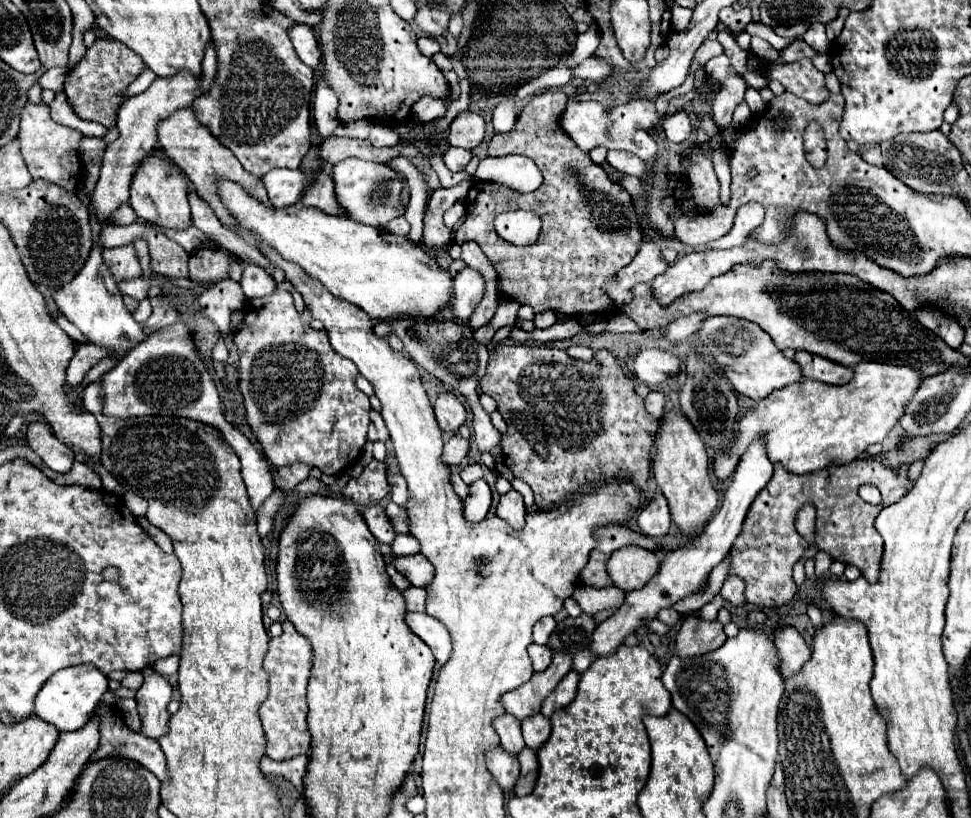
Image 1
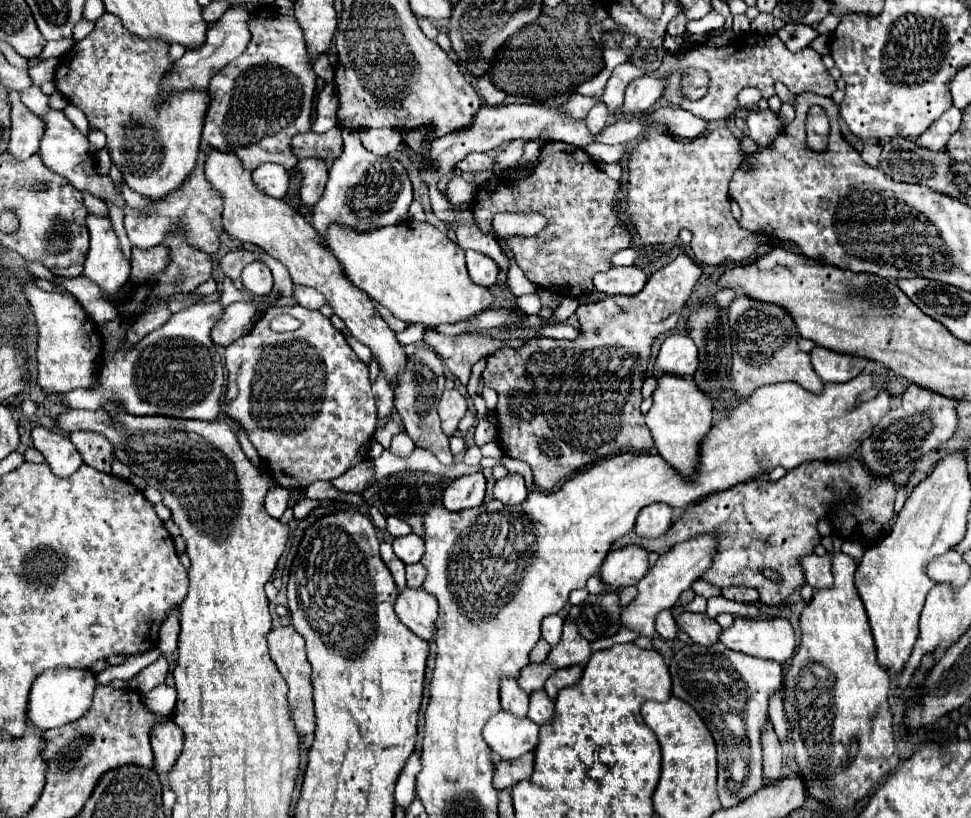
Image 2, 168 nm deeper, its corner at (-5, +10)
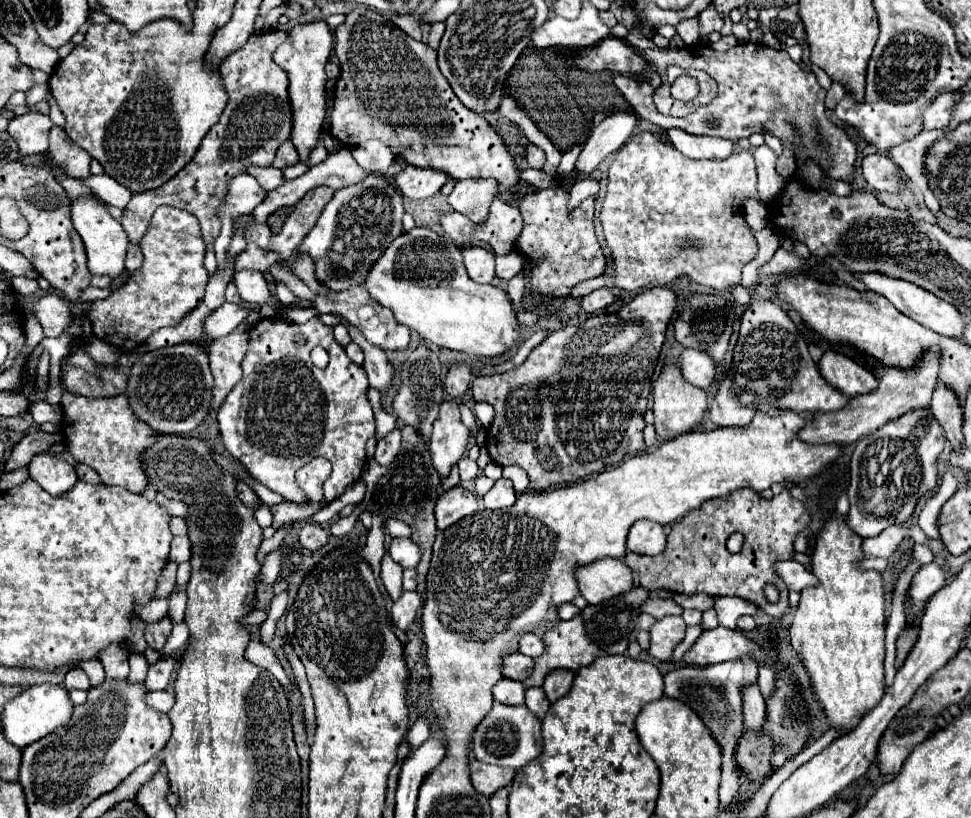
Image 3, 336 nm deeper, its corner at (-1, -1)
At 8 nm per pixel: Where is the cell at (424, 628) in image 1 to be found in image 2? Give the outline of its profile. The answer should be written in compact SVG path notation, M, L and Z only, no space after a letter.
M404 589L400 591L394 611L398 615L398 619L410 629L414 631L418 637L432 641L434 639L434 621L436 621L436 613L438 613L438 603L436 597L432 597L432 593L428 593L426 589Z

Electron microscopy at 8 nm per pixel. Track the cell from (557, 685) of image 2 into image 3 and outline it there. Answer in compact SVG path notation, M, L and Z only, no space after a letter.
M550 672L544 680L544 692L548 696L548 700L554 704L558 698L562 698L564 694L568 694L570 686L572 686L572 680L574 680L574 674L572 672Z

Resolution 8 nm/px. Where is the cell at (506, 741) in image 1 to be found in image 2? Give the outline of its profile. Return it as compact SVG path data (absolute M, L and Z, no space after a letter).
M514 677L500 679L500 703L506 711L514 713L516 717L526 717L528 713L528 693L520 689Z

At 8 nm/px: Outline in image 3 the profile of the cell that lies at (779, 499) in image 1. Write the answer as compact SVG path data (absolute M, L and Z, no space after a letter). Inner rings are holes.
M744 488L740 492L732 492L732 496L726 496L724 500L704 502L696 512L690 512L674 524L662 554L640 556L626 552L624 564L640 576L640 584L646 590L666 588L680 594L704 592L710 596L740 596L758 604L772 618L782 618L788 610L788 588L782 578L776 576L776 564L782 560L794 560L794 540L804 528L808 528L808 524L810 514L796 498L790 496L788 488L770 500ZM734 532L744 534L744 546L738 554L730 554L726 550L726 540ZM766 582L778 586L778 604L766 602L762 592Z

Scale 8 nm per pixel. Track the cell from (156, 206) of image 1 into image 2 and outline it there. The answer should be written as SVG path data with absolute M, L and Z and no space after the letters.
M104 13L96 21L94 31L58 59L54 77L56 89L86 115L90 129L100 129L106 135L108 153L112 163L120 169L124 183L142 197L152 199L160 199L178 189L192 173L198 157L202 123L210 105L208 89L204 89L204 93L176 93L168 105L152 105L152 101L156 101L156 89L160 89L160 77L164 69L172 65L168 51L170 45L164 45L164 41L140 41L140 37L132 37L132 33L124 29L120 17Z

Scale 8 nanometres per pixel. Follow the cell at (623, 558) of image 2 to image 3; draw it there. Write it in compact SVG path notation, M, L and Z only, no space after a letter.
M602 558L590 566L578 568L576 580L588 604L600 604L634 588L632 570L618 558Z

